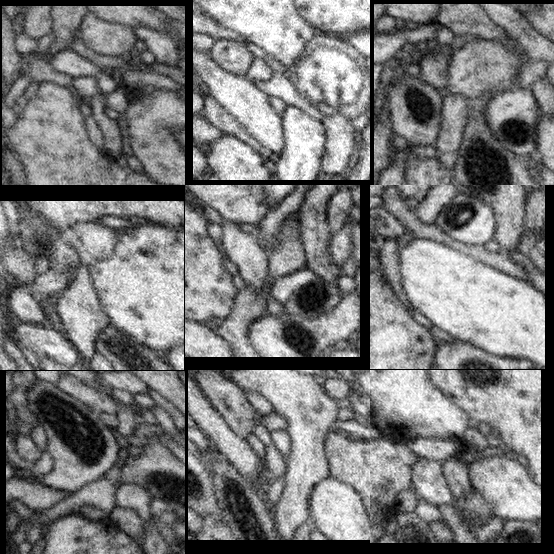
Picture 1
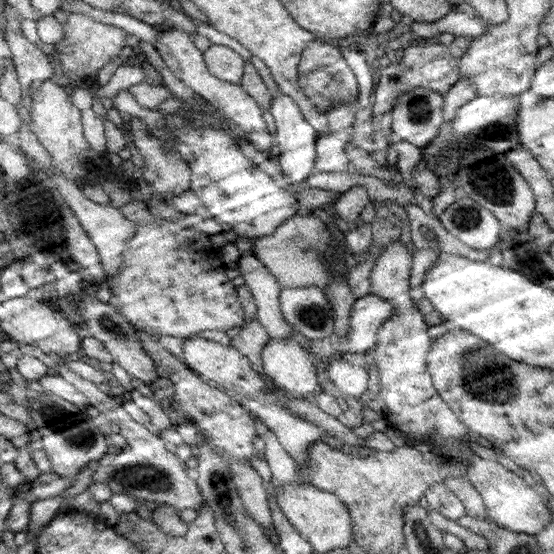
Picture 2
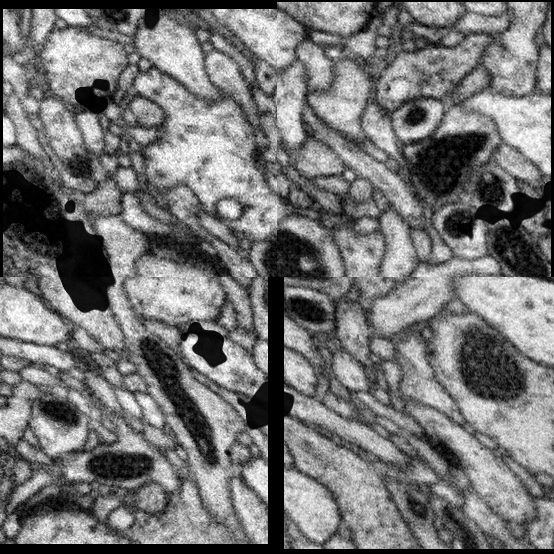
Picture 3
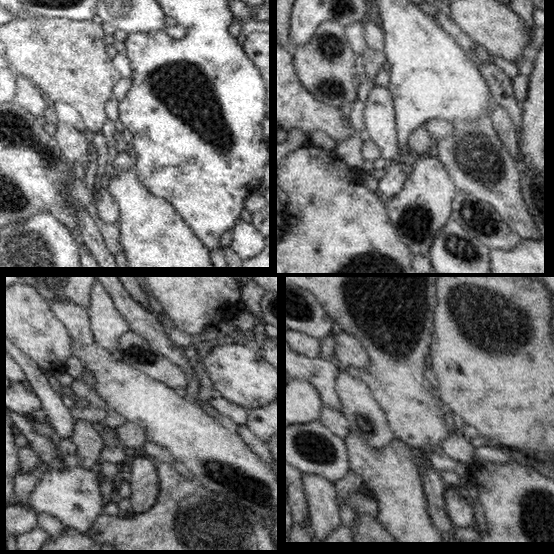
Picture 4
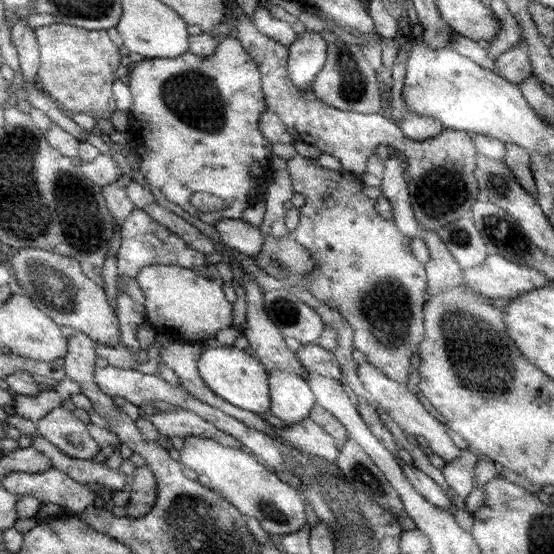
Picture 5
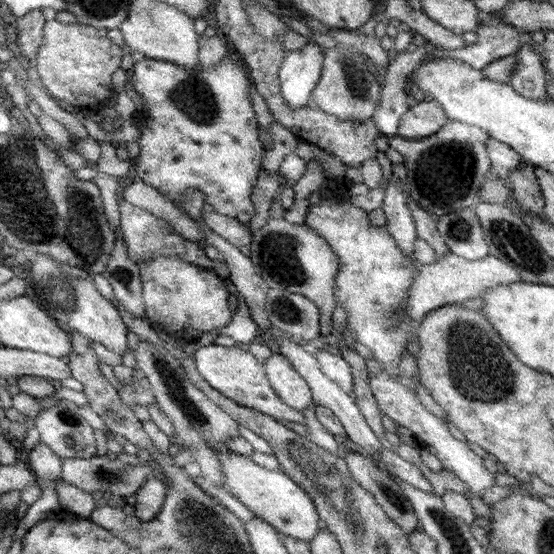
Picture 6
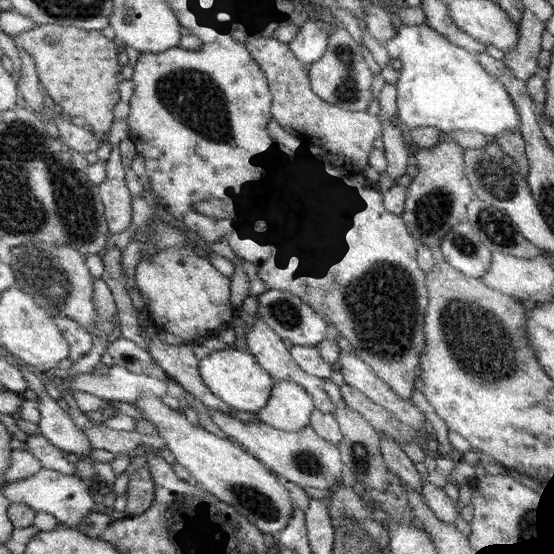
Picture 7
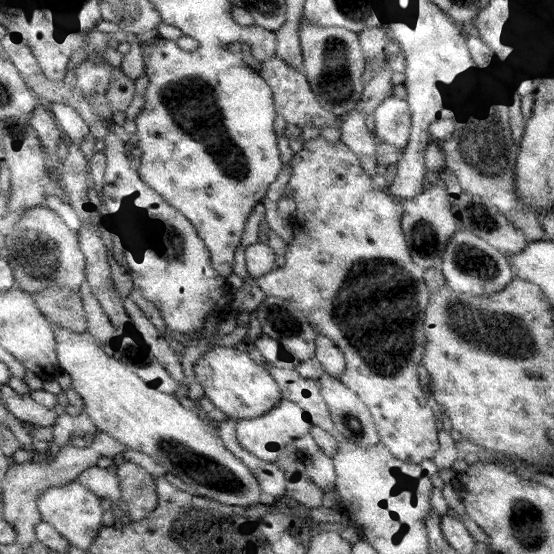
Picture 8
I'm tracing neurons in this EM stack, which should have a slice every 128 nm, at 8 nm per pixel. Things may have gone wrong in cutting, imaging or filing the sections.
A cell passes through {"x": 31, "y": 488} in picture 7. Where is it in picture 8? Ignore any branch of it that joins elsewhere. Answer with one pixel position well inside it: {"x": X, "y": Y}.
{"x": 70, "y": 509}

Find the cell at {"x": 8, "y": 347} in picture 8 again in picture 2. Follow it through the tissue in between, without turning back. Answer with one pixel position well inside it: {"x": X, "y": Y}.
{"x": 21, "y": 320}

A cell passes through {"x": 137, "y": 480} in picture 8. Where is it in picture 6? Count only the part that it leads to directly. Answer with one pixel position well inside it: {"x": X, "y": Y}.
{"x": 149, "y": 496}

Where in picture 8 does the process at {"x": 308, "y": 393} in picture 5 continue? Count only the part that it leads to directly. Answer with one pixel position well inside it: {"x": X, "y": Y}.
{"x": 265, "y": 437}

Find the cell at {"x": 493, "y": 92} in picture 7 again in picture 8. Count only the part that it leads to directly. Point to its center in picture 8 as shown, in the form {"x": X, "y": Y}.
{"x": 439, "y": 75}

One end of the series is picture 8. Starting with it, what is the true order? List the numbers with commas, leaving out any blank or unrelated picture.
8, 4, 7, 5, 6, 3, 2, 1

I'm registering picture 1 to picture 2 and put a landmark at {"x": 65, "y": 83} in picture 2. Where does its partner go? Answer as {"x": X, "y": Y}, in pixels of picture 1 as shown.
{"x": 67, "y": 88}

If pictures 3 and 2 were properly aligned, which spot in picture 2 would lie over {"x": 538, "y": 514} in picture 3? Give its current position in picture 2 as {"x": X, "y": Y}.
{"x": 531, "y": 520}

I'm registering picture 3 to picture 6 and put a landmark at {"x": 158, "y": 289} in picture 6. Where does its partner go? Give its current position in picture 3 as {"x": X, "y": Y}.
{"x": 149, "y": 279}

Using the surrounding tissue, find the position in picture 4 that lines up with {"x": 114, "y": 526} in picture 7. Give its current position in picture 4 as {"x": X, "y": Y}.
{"x": 120, "y": 521}

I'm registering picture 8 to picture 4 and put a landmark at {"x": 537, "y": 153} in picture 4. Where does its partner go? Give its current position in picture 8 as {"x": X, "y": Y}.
{"x": 548, "y": 158}

